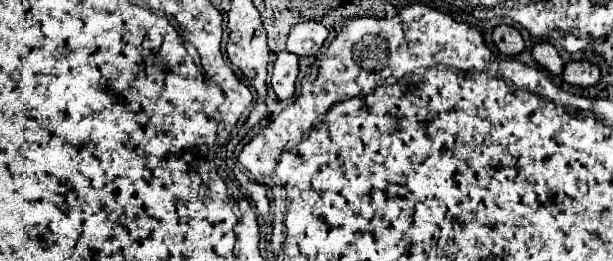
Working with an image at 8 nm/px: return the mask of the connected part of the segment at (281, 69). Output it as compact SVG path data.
M286 50L280 52L276 56L272 70L272 88L280 100L288 100L294 96L296 76L298 76L298 58Z

